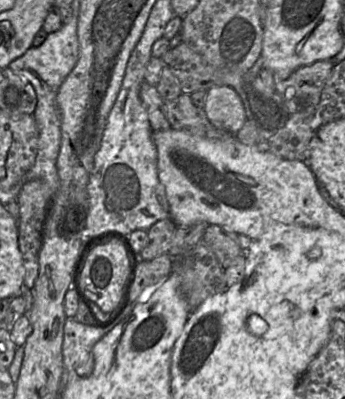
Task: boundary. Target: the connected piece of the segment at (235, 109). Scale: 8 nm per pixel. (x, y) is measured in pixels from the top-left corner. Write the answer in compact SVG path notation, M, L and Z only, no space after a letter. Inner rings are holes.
M228 85L207 90L204 111L214 127L231 134L236 134L247 120L241 97Z

